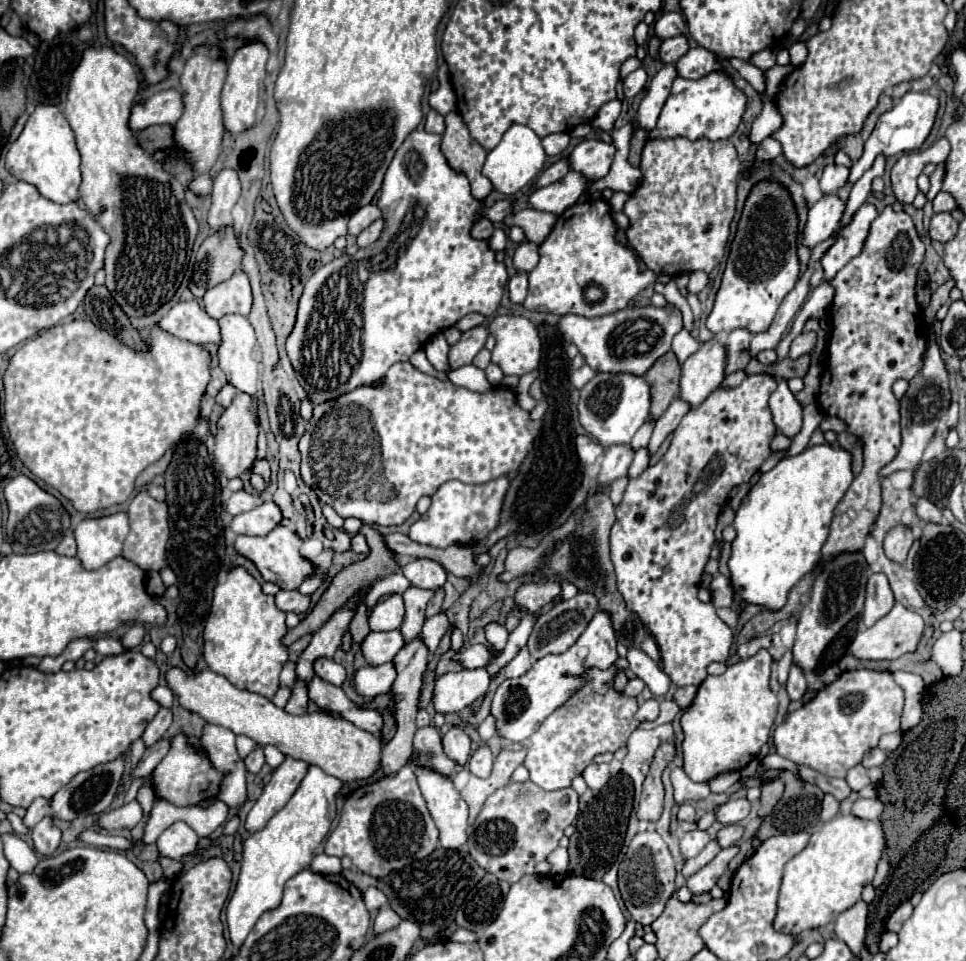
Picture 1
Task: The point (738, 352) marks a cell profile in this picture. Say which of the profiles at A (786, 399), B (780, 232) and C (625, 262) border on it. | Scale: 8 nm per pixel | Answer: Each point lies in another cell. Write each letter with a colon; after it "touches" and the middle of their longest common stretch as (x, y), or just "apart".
A: apart
B: touches (738, 328)
C: apart

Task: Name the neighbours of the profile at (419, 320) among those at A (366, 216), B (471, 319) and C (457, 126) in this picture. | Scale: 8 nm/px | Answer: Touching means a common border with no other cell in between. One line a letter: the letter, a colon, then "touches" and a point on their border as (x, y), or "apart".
A: touches (379, 209)
B: touches (470, 313)
C: touches (458, 171)

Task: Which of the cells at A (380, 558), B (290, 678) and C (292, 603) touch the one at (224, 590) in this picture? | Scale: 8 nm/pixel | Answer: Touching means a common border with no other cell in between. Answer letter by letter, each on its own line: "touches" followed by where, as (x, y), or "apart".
A: touches (282, 639)
B: touches (280, 672)
C: touches (276, 605)

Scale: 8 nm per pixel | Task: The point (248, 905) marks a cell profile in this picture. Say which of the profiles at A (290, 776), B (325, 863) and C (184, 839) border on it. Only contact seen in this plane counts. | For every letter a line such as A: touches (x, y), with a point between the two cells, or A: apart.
A: touches (286, 802)
B: touches (311, 859)
C: apart

